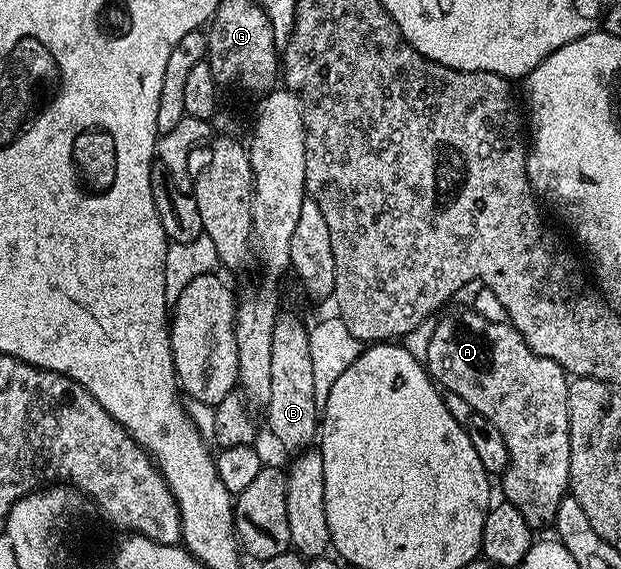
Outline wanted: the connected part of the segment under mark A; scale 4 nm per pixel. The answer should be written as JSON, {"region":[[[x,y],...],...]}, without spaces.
{"region":[[[455,308],[452,314],[446,314],[447,313],[444,313],[442,317],[435,322],[435,327],[431,333],[429,352],[425,359],[427,373],[431,375],[432,379],[434,379],[444,391],[456,393],[458,396],[461,396],[461,399],[469,404],[469,408],[474,410],[474,413],[485,416],[485,420],[489,420],[493,423],[501,432],[501,436],[505,436],[505,448],[509,448],[509,464],[507,465],[507,471],[501,476],[501,482],[503,482],[502,497],[509,504],[513,504],[513,508],[517,508],[517,512],[521,512],[521,516],[525,516],[525,520],[533,528],[539,528],[539,526],[550,527],[557,516],[557,508],[561,508],[561,500],[568,497],[571,484],[571,477],[569,476],[568,375],[553,360],[549,360],[545,356],[537,356],[537,352],[533,352],[533,348],[529,348],[529,344],[525,344],[523,337],[515,331],[510,322],[506,320],[494,322],[493,319],[486,318],[483,314],[478,314],[475,308]]]}

